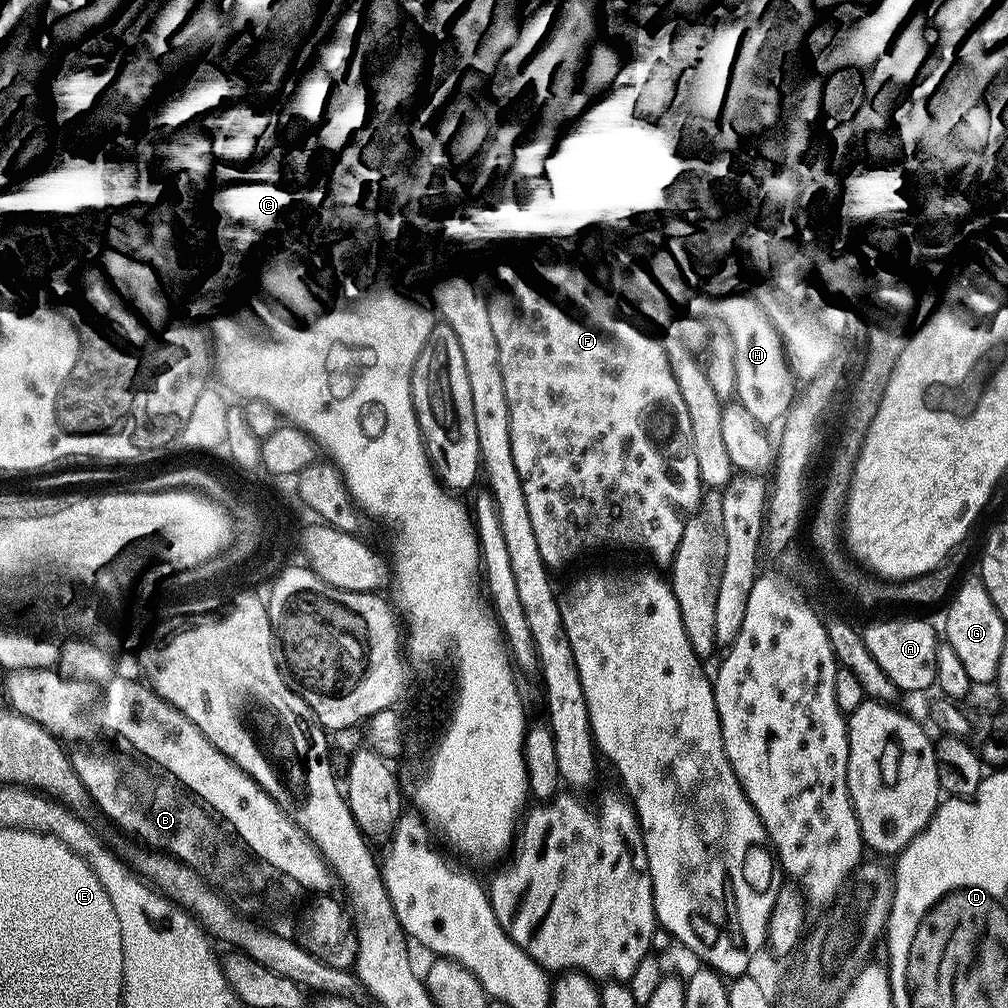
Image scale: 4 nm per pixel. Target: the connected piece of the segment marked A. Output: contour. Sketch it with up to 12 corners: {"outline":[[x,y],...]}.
{"outline":[[880,620],[862,635],[901,693],[936,681],[936,632]]}

